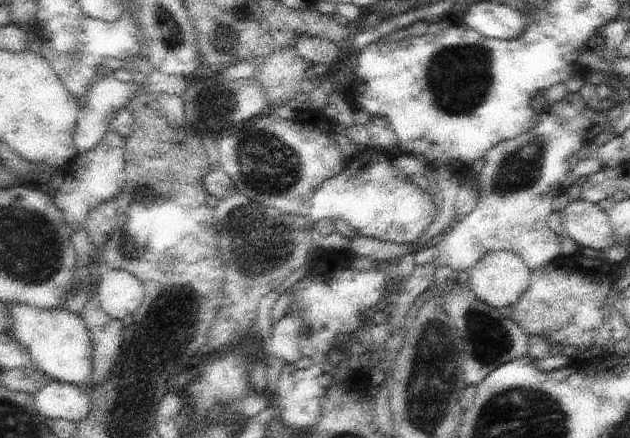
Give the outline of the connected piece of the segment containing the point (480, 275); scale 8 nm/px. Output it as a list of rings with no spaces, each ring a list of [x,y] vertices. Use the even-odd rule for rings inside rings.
[[[504,250],[490,251],[480,259],[478,263],[465,275],[469,288],[480,299],[490,307],[500,309],[501,307],[513,306],[528,291],[531,271],[526,267],[524,260],[514,252]]]

